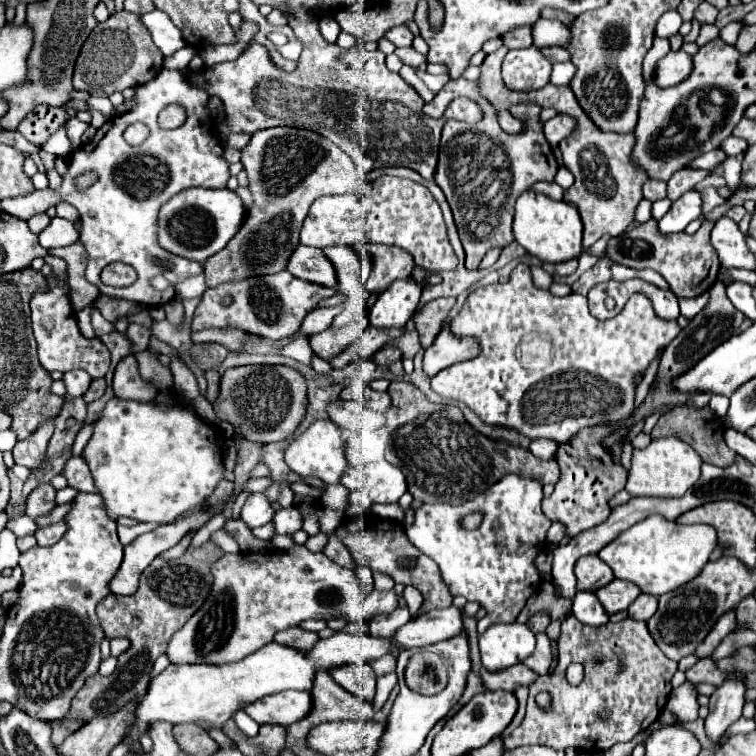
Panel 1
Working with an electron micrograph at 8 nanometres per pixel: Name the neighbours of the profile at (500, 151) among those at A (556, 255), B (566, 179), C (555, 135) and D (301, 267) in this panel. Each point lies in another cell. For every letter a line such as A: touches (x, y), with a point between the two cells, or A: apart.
A: touches (514, 213)
B: touches (556, 172)
C: touches (545, 137)
D: apart

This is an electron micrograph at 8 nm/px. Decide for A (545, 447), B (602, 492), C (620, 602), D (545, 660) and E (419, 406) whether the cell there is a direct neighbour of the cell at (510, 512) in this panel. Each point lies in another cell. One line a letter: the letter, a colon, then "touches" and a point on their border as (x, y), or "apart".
A: apart
B: touches (543, 511)
C: apart
D: apart
E: touches (485, 490)

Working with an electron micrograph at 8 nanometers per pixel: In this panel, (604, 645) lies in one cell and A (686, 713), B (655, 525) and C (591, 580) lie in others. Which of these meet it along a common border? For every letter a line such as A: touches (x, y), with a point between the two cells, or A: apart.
A: touches (666, 700)
B: touches (651, 594)
C: apart

